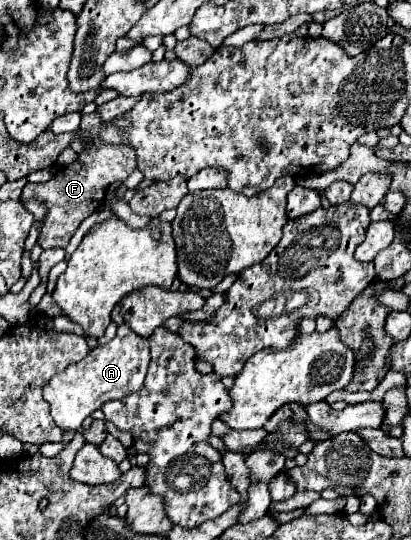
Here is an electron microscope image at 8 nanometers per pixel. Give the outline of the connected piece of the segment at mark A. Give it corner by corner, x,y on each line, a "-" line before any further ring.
120,324
118,326
118,332
116,336
102,348
94,348
88,352
88,356
76,364
70,364
64,372
56,374
44,388
44,400
50,404
50,414
56,422
56,426
60,426
62,430
72,430
76,432
76,428
82,426
84,418
90,416
94,410
98,410
104,402
108,400
118,400
134,390
138,390
142,386
142,380
146,376
146,370
148,370
148,364
150,364
150,346
148,346
148,340
138,336
136,332
130,330
128,324

